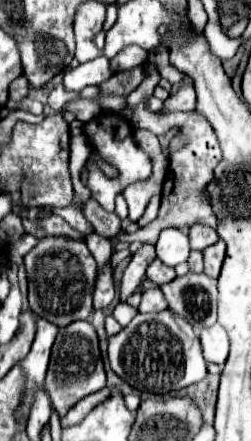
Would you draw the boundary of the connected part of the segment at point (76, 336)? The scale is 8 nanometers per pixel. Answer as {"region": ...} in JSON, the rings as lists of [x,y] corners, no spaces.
{"region":[[[74,321],[68,327],[58,331],[58,337],[52,347],[52,357],[50,357],[50,367],[46,375],[46,389],[52,399],[52,407],[64,417],[76,401],[82,397],[100,391],[106,387],[106,371],[100,355],[100,345],[98,345],[98,335],[92,323],[88,321]]]}

